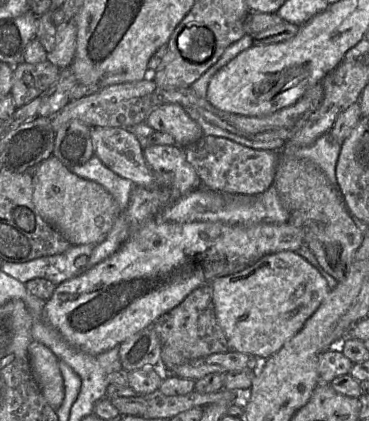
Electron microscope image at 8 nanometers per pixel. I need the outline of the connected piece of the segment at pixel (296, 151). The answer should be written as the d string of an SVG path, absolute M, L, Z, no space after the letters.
M327 133L309 146L295 147L285 144L279 152L282 156L295 157L313 163L325 174L329 182L337 187L336 164L340 148L341 144L337 143L330 133Z

